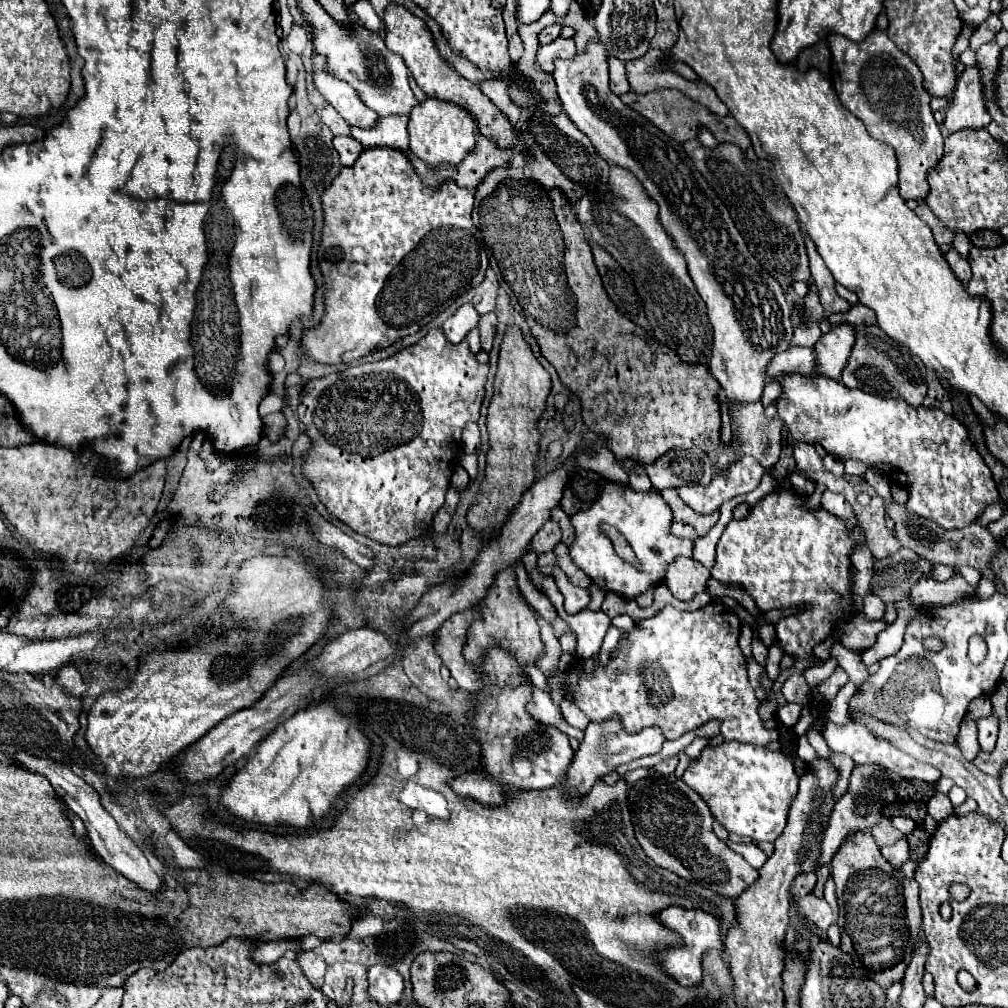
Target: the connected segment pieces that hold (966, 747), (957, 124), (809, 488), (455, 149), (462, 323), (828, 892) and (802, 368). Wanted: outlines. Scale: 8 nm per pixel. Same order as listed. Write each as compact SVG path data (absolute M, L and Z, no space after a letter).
M964 718L962 726L960 726L960 734L958 734L956 744L958 744L958 748L962 750L962 754L964 754L966 760L972 760L972 756L980 750L978 732L976 732L976 722L974 722L972 718Z
M976 66L966 68L956 84L954 98L944 114L942 126L954 134L966 128L984 128L990 124L990 114L986 112L984 98L982 98L982 84L980 72Z
M799 472L793 473L789 477L789 482L791 486L794 488L794 490L802 495L802 496L809 496L811 495L815 490L815 485L810 480L806 479L803 475L801 475Z
M428 98L414 106L408 120L408 136L410 136L410 150L424 160L428 166L458 166L468 154L474 152L476 146L476 124L472 122L470 114L460 106L448 104L444 100Z
M464 304L464 306L460 306L460 308L456 310L454 316L450 316L450 318L444 322L442 330L444 330L444 334L446 334L446 338L448 338L450 342L458 344L458 342L464 340L464 336L478 324L478 318L480 318L480 314L476 312L476 308L474 308L472 304Z
M830 875L824 889L824 898L830 904L836 916L839 915L839 905L836 896L836 888L832 876Z
M790 346L786 352L776 354L776 358L768 364L766 374L770 378L778 378L780 374L786 372L798 372L798 374L814 374L816 372L816 352L814 348L804 348L804 346Z

